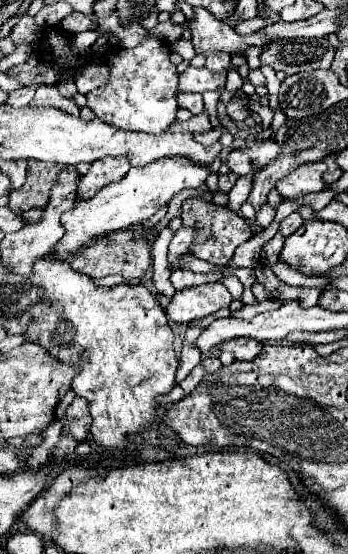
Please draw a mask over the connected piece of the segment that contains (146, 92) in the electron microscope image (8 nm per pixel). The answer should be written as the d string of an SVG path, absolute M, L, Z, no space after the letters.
M157 37L141 41L137 47L111 53L107 57L94 57L95 63L109 67L109 79L105 85L89 91L87 107L101 119L117 129L143 131L143 133L163 133L169 123L175 121L177 105L177 67L169 59L169 47Z

